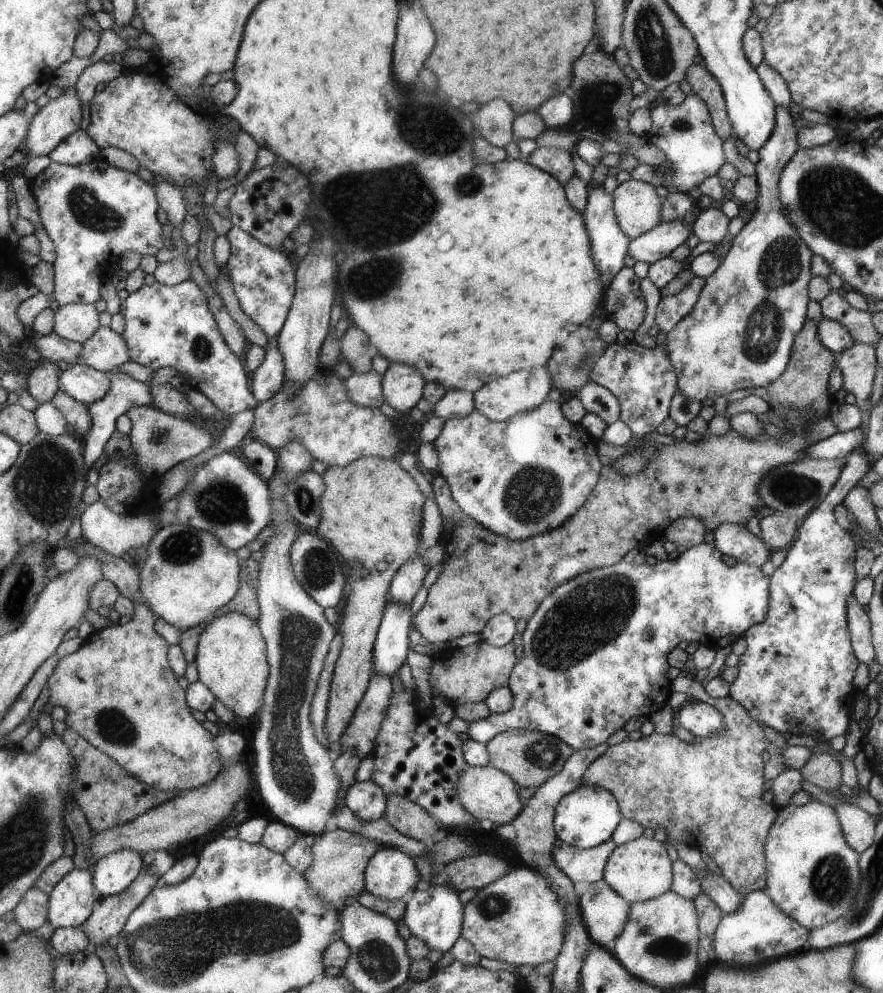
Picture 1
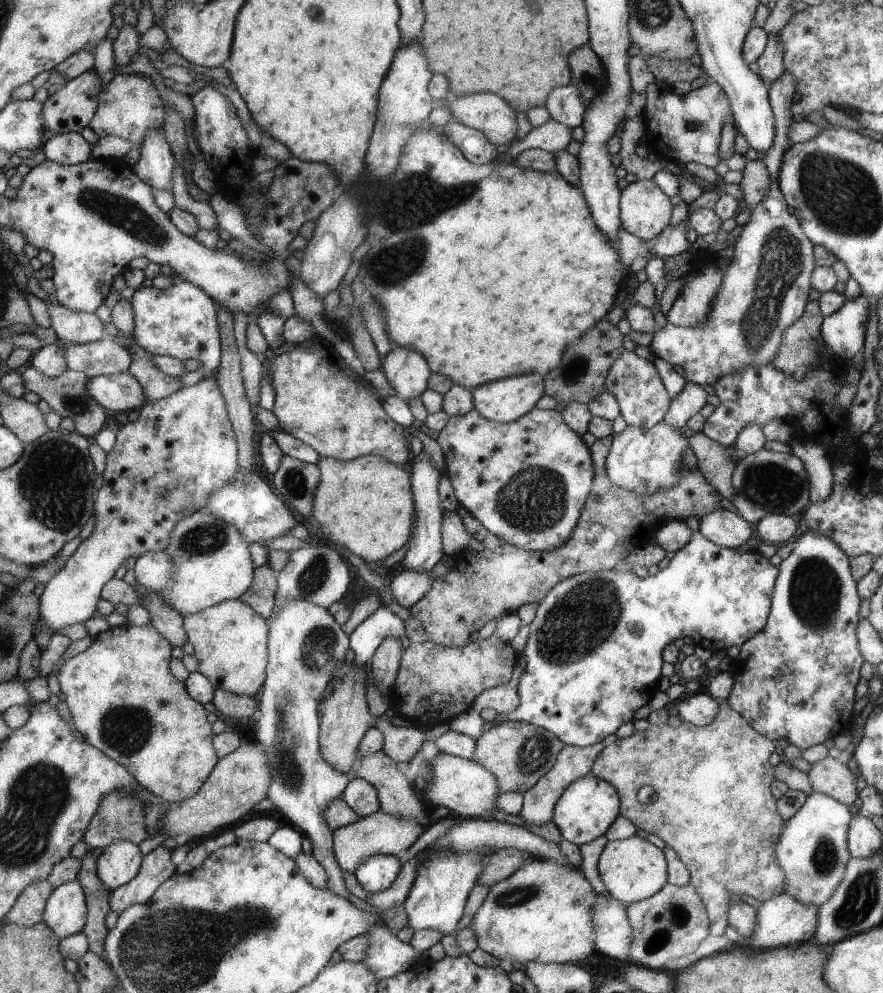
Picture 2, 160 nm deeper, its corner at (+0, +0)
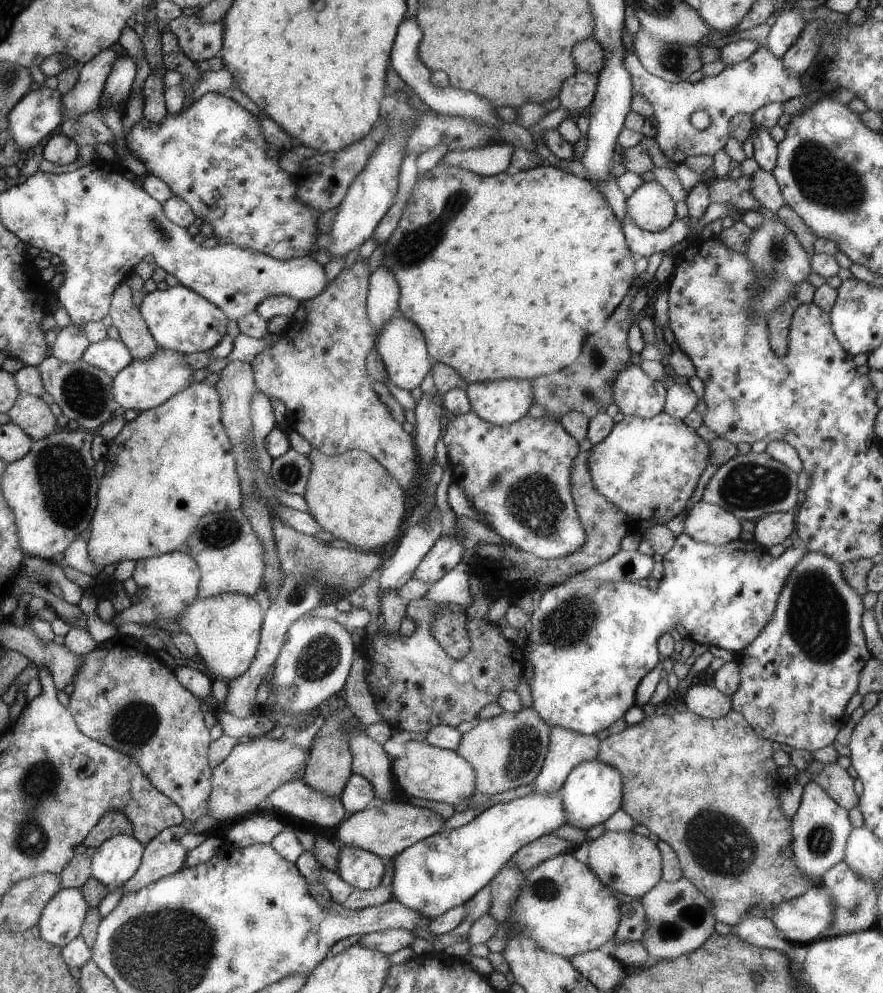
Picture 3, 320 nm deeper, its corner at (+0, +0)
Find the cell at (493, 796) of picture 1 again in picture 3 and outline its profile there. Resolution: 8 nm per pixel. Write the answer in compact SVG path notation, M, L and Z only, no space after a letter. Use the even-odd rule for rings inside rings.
M415 740L405 744L405 754L395 758L393 775L396 785L407 796L443 802L452 807L468 800L474 791L475 770L456 751L441 749Z

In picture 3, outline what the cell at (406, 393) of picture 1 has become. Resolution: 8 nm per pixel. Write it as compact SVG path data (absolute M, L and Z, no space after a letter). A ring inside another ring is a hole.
M393 316L383 324L379 338L374 344L374 350L379 352L389 381L400 390L411 391L424 380L427 372L432 368L427 360L427 348L422 332L411 322L401 316Z

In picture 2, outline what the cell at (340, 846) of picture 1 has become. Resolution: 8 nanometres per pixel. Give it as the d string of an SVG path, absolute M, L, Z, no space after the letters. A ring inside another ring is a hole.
M380 810L369 816L359 817L353 824L338 827L333 831L333 845L331 846L339 869L353 874L355 868L375 855L396 855L401 850L409 848L424 832L424 824L417 824L409 818L397 818L391 814L383 814Z

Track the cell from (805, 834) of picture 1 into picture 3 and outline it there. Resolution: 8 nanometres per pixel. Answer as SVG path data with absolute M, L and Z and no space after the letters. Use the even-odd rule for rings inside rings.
M815 782L805 784L799 808L791 818L791 860L795 863L795 868L821 881L823 874L845 857L851 830L848 811L838 806Z

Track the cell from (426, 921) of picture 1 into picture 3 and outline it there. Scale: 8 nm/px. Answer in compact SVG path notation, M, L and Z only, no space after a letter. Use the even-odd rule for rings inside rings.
M560 790L553 794L543 794L543 792L535 794L533 792L533 794L530 793L505 804L491 805L477 814L471 822L467 822L465 826L434 833L431 837L415 842L415 845L409 846L393 857L390 860L393 864L393 876L391 876L393 899L405 908L415 910L415 914L421 914L423 918L433 920L455 906L466 904L478 890L495 877L495 874L506 865L507 860L517 850L543 835L549 835L562 824L565 825L565 814L563 814Z

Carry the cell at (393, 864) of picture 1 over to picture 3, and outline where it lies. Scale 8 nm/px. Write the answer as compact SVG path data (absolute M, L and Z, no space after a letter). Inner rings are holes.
M341 846L337 852L337 874L346 884L360 890L375 889L380 886L385 860L371 852Z

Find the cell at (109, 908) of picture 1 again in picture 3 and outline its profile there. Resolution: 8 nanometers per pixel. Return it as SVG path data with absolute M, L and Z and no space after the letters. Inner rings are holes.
M176 825L163 830L162 834L151 840L146 846L140 870L122 886L122 894L135 894L145 886L182 870L189 852L178 841L187 834L189 830L185 826Z

